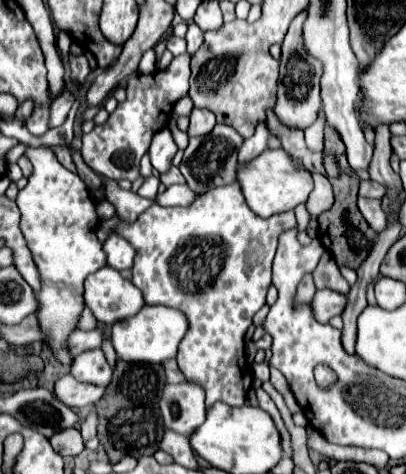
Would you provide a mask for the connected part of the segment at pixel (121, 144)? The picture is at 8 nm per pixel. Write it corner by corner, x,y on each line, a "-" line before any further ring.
178,55
172,63
156,73
142,75
136,73
128,79
126,85
126,101
118,103
114,113
110,113
108,121
96,125
88,135
82,137
82,159
96,173
102,173
114,181
138,179
140,159
150,147
150,141
156,131
164,129
170,121
172,107
178,99
188,95
188,79
190,79
190,55

